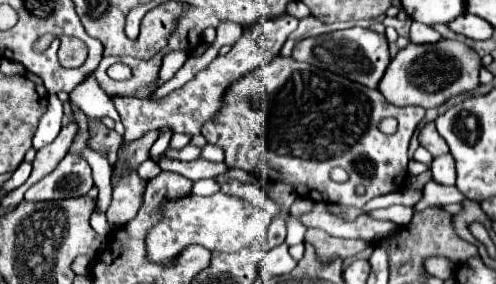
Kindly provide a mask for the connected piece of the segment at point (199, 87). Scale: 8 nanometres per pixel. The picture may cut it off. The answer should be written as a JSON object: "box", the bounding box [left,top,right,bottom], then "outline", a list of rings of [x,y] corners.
{"box":[111,16,299,140],"outline":[[[287,16],[287,18],[263,18],[263,20],[247,26],[243,30],[241,40],[231,48],[229,54],[217,56],[205,70],[197,72],[197,76],[191,82],[173,90],[163,100],[153,100],[153,98],[133,100],[133,98],[113,96],[111,100],[113,100],[117,112],[123,120],[123,126],[125,126],[123,140],[135,140],[135,138],[143,136],[145,132],[157,130],[161,126],[167,126],[173,132],[185,132],[185,134],[193,134],[193,136],[201,134],[203,124],[213,120],[219,114],[219,110],[223,108],[223,98],[225,98],[227,88],[233,82],[237,82],[239,78],[243,78],[245,74],[249,74],[251,70],[277,58],[287,36],[297,28],[297,22],[299,22],[297,18]]]}

